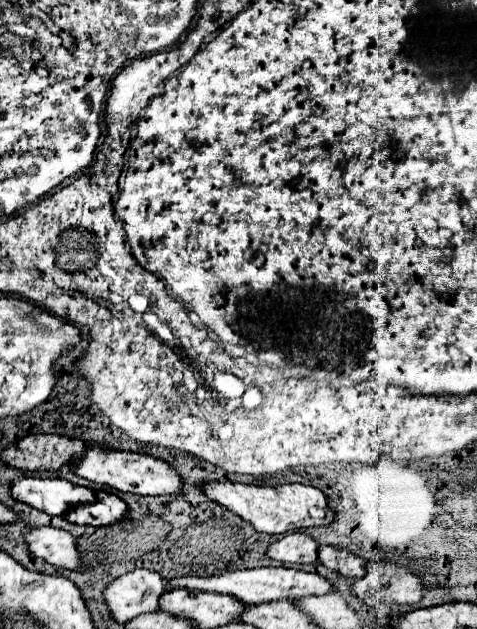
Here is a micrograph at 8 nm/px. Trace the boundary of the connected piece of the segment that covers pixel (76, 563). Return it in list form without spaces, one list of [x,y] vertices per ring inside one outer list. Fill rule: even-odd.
[[[38,526],[30,528],[24,534],[24,542],[32,556],[68,570],[84,568],[82,556],[76,550],[76,538],[64,530],[52,526]]]

